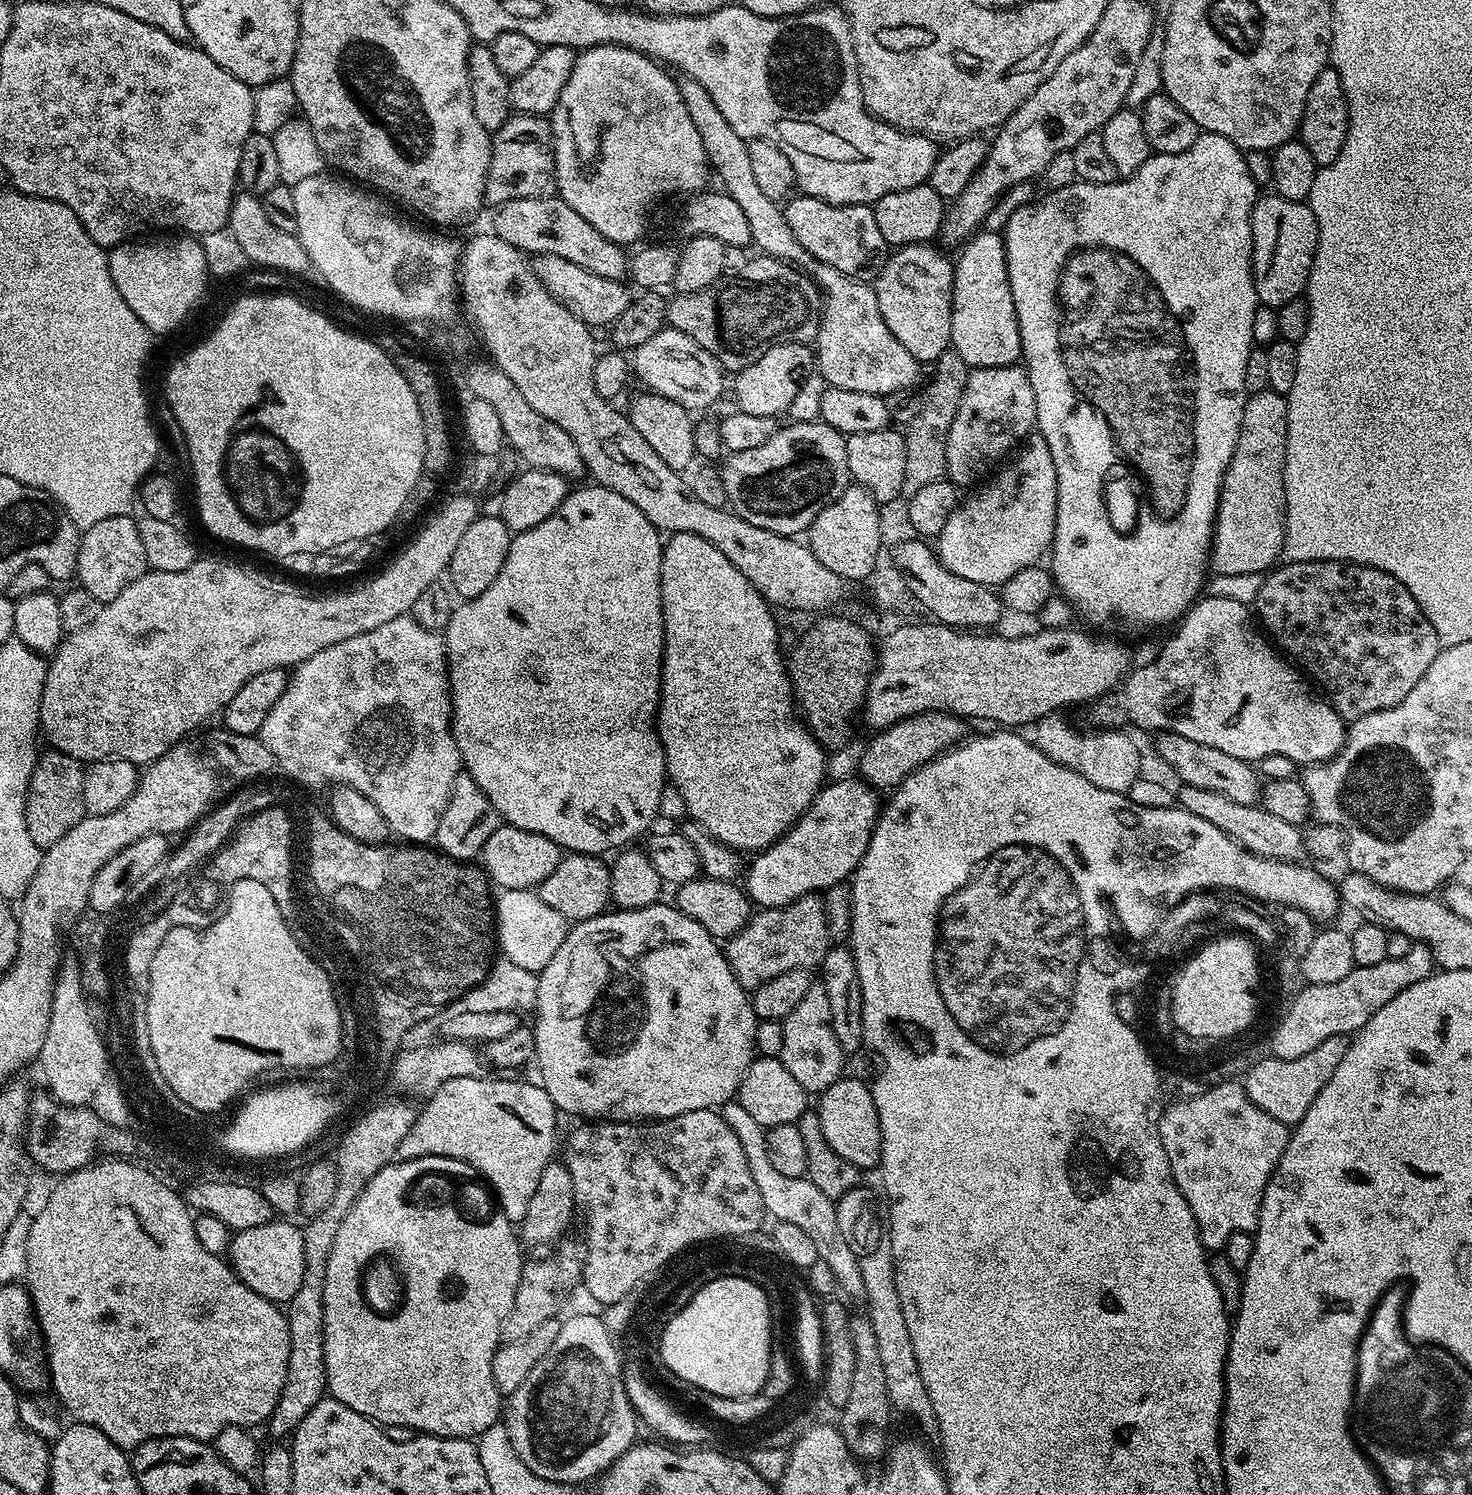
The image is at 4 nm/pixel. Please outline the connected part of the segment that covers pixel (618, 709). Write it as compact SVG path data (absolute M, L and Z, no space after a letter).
M580 486L575 489L576 493L580 495L580 520L560 520L560 552L528 552L528 568L502 568L502 571L498 573L498 578L494 578L494 583L488 589L482 590L482 594L453 607L452 617L443 633L444 650L448 653L448 685L452 691L452 737L458 746L461 765L472 775L474 782L478 782L478 786L482 786L482 794L486 794L486 798L490 798L494 810L500 815L503 823L513 824L518 830L541 832L562 850L585 856L605 854L604 852L612 854L639 841L636 839L652 823L657 823L658 802L662 798L662 790L666 787L664 751L660 735L656 732L656 705L660 703L660 667L664 661L664 615L662 614L662 586L660 585L660 563L664 553L662 536L646 518L646 514L642 514L642 510L638 510L638 506L634 506L634 502L622 498L622 494L614 494L614 490L609 488L591 487Z

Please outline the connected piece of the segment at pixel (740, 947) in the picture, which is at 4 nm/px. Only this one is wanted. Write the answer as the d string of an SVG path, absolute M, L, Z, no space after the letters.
M811 894L781 908L757 911L745 928L727 937L726 955L740 985L745 990L755 990L758 985L764 984L770 978L786 974L786 970L815 969L824 961L829 947L824 897L820 894Z

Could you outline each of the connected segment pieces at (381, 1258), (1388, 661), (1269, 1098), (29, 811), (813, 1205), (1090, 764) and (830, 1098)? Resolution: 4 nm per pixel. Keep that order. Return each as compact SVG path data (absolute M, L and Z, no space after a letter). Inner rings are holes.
M423 1156L413 1160L400 1160L386 1165L362 1190L362 1194L350 1206L342 1227L334 1238L334 1250L330 1250L330 1262L326 1262L326 1286L324 1287L324 1361L326 1378L331 1399L358 1410L367 1420L392 1428L413 1428L416 1434L449 1436L466 1440L479 1438L490 1426L494 1426L502 1416L502 1397L498 1386L494 1386L494 1354L502 1341L502 1322L514 1306L514 1294L518 1294L520 1269L525 1257L520 1257L522 1241L513 1221L506 1218L499 1207L488 1209L484 1197L486 1181L474 1166L461 1160L445 1156Z
M1347 562L1281 563L1279 566L1273 567L1264 576L1264 581L1260 588L1256 590L1254 612L1262 628L1262 623L1264 623L1265 629L1263 628L1263 631L1271 637L1275 647L1285 657L1295 661L1305 673L1308 671L1320 683L1321 689L1319 688L1319 691L1323 693L1333 710L1345 722L1357 720L1366 714L1374 714L1378 710L1386 710L1387 708L1398 706L1398 702L1402 702L1402 698L1406 698L1406 694L1410 694L1410 690L1414 690L1414 686L1418 686L1418 681L1422 678L1422 674L1426 674L1426 670L1430 670L1430 662L1434 662L1434 658L1438 658L1442 647L1434 626L1427 620L1426 614L1422 614L1418 602L1414 602L1414 594L1410 594L1410 590L1406 590L1406 586L1402 586L1402 582L1398 582L1398 578L1394 578L1382 570L1371 568L1365 564L1349 564Z
M1335 1036L1326 1038L1310 1054L1302 1054L1302 1058L1278 1058L1269 1055L1268 1060L1257 1059L1255 1064L1248 1069L1247 1075L1243 1077L1244 1092L1266 1114L1272 1118L1278 1118L1278 1122L1294 1126L1310 1110L1310 1102L1318 1098L1322 1086L1334 1078L1334 1070L1338 1070L1338 1062L1346 1055L1350 1043L1348 1036Z
M55 750L37 759L32 777L28 783L26 794L26 830L30 830L30 838L34 838L40 849L54 846L62 834L78 826L78 822L86 815L84 810L84 774L86 768L83 763L70 754L62 754Z
M738 1100L725 1103L720 1110L721 1116L727 1125L738 1135L742 1143L743 1153L746 1154L750 1174L758 1185L758 1192L762 1196L765 1211L777 1221L793 1222L813 1239L817 1247L819 1260L826 1262L826 1266L833 1271L837 1289L847 1298L864 1298L865 1290L862 1281L862 1272L859 1255L853 1250L852 1244L842 1233L838 1223L837 1208L834 1200L819 1190L814 1182L807 1177L789 1178L774 1169L769 1162L769 1155L765 1148L765 1129L755 1122Z
M1052 713L1037 721L1032 733L1032 741L1036 748L1046 753L1059 765L1074 769L1088 781L1102 786L1106 790L1127 793L1128 788L1139 779L1140 754L1135 742L1119 729L1093 729L1092 732L1077 732L1077 730L1059 713Z
M841 1078L834 1086L819 1093L820 1105L815 1105L814 1110L822 1122L822 1134L826 1134L826 1142L830 1142L834 1154L842 1154L846 1162L858 1169L875 1169L882 1154L882 1130L872 1090L867 1083L848 1079Z

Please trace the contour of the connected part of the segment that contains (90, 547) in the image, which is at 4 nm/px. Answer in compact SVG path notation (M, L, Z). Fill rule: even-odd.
M131 515L102 518L102 522L94 522L94 526L83 529L75 579L79 587L90 590L101 605L118 598L118 594L122 594L130 582L138 582L146 571L149 571L149 567L146 549L142 546L142 534L138 534L138 526Z

